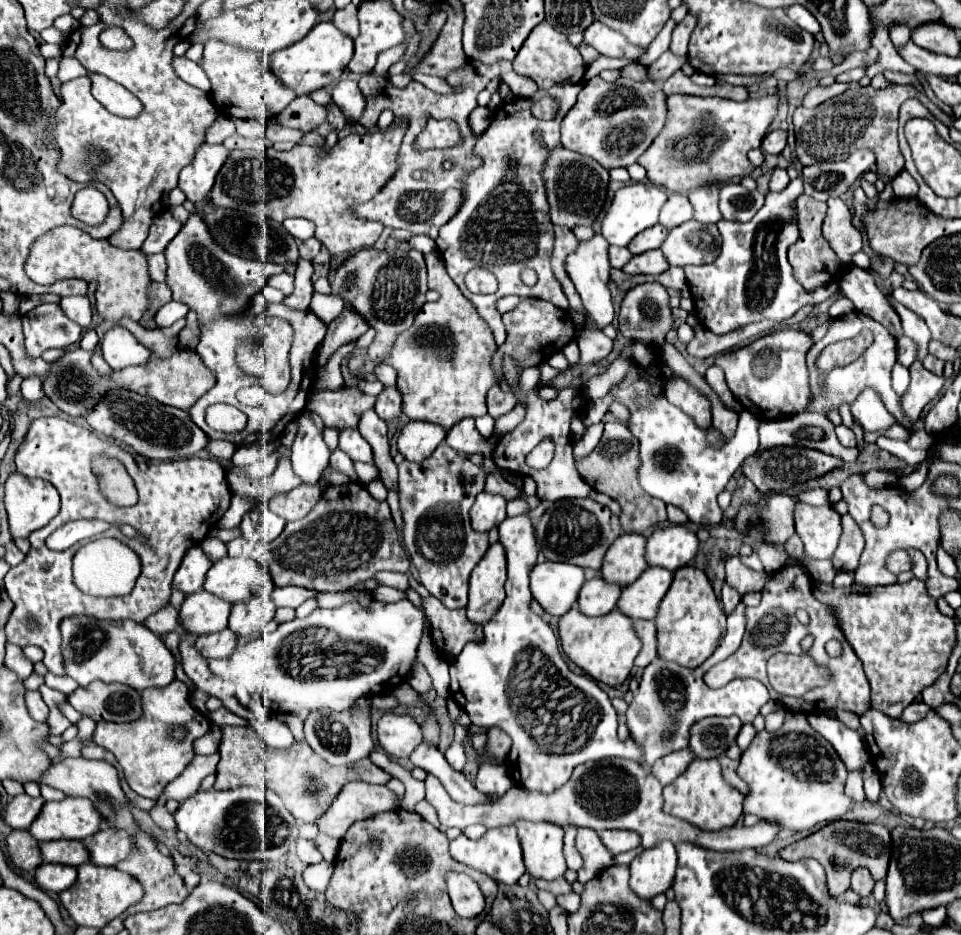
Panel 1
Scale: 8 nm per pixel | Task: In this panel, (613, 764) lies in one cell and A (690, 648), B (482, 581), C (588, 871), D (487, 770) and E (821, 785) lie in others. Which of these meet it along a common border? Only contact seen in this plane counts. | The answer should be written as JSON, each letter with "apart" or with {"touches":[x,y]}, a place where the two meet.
{"A":"apart","B":"apart","C":{"touches":[588,828]},"D":{"touches":[505,793]},"E":{"touches":[771,822]}}

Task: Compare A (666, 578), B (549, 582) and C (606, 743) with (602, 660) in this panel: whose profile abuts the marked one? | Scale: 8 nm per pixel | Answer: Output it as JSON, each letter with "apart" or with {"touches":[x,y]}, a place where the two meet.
{"A":{"touches":[624,614]},"B":{"touches":[566,612]},"C":{"touches":[593,679]}}

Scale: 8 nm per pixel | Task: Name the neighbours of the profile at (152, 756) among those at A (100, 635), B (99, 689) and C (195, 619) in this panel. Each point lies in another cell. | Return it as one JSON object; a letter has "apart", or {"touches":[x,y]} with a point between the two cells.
{"A":{"touches":[158,687]},"B":{"touches":[129,721]},"C":"apart"}

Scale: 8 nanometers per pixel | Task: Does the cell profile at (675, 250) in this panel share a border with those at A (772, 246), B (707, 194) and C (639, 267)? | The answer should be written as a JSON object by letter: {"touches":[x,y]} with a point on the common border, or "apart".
{"A":{"touches":[716,256]},"B":{"touches":[703,223]},"C":{"touches":[664,257]}}

